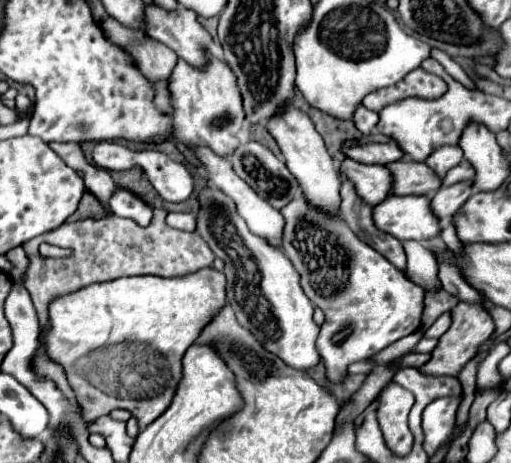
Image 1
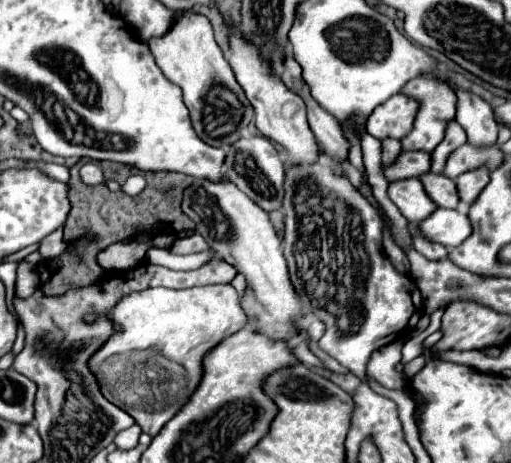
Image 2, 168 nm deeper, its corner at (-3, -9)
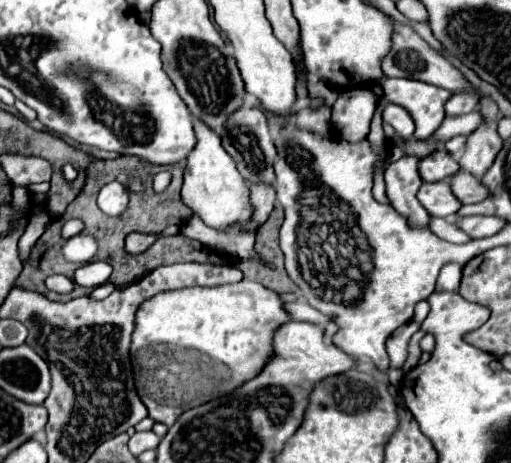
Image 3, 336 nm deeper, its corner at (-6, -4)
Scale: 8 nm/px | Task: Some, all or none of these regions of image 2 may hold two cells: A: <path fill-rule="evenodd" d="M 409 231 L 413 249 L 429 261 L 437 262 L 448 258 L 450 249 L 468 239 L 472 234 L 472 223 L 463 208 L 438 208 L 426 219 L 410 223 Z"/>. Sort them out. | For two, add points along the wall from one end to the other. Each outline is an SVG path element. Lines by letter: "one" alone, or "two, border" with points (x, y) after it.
A: two, border (416, 223), (416, 230), (425, 239), (439, 242), (449, 249)

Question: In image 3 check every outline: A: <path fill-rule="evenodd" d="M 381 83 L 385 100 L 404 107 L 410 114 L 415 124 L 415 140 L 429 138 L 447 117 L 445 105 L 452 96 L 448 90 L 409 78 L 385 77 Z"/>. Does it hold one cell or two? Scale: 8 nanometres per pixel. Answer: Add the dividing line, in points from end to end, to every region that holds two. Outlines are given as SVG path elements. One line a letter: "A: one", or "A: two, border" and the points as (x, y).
A: one

